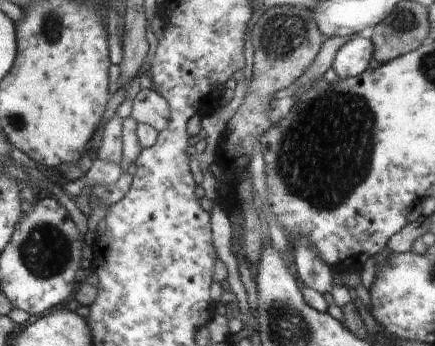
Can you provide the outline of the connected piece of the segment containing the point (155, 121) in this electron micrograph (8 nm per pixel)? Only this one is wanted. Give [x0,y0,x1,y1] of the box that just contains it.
[130,88,170,132]

